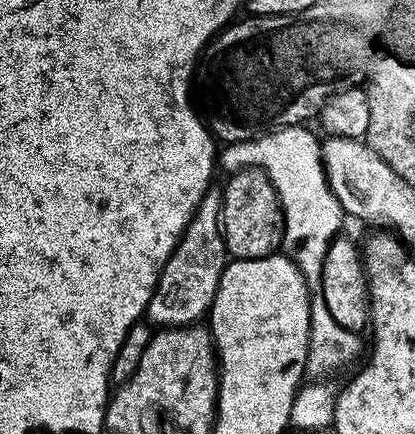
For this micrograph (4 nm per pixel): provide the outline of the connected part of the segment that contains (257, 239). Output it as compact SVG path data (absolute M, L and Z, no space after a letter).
M260 168L236 170L230 175L227 186L222 187L223 216L221 219L224 244L232 259L264 258L267 254L276 253L283 241L283 208L277 191L270 182L269 176Z

